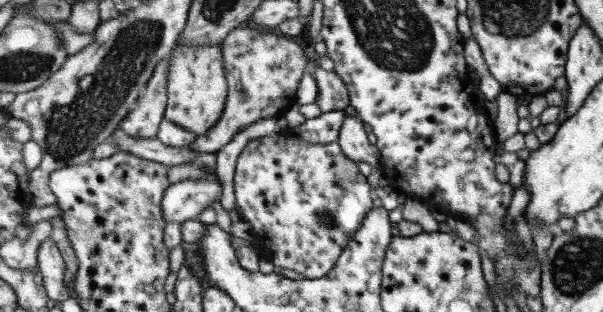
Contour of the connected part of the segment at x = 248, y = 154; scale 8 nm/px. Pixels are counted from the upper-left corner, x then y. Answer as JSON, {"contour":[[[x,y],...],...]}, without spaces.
{"contour":[[[290,131],[290,135],[279,133],[279,136],[269,135],[249,141],[244,152],[240,154],[236,166],[236,175],[234,178],[235,199],[239,214],[250,223],[252,233],[257,234],[257,236],[261,238],[261,244],[271,252],[268,259],[272,260],[282,269],[287,268],[294,270],[305,279],[315,280],[316,278],[327,276],[329,272],[336,267],[337,261],[344,253],[345,247],[348,246],[349,241],[360,231],[367,215],[373,212],[373,200],[377,200],[378,194],[377,188],[373,188],[373,180],[369,180],[368,175],[363,176],[363,174],[361,174],[361,168],[357,166],[355,160],[351,160],[351,158],[343,152],[343,147],[339,144],[339,141],[329,144],[311,144],[303,139],[300,140],[299,137],[295,138],[295,134],[296,133]]]}

